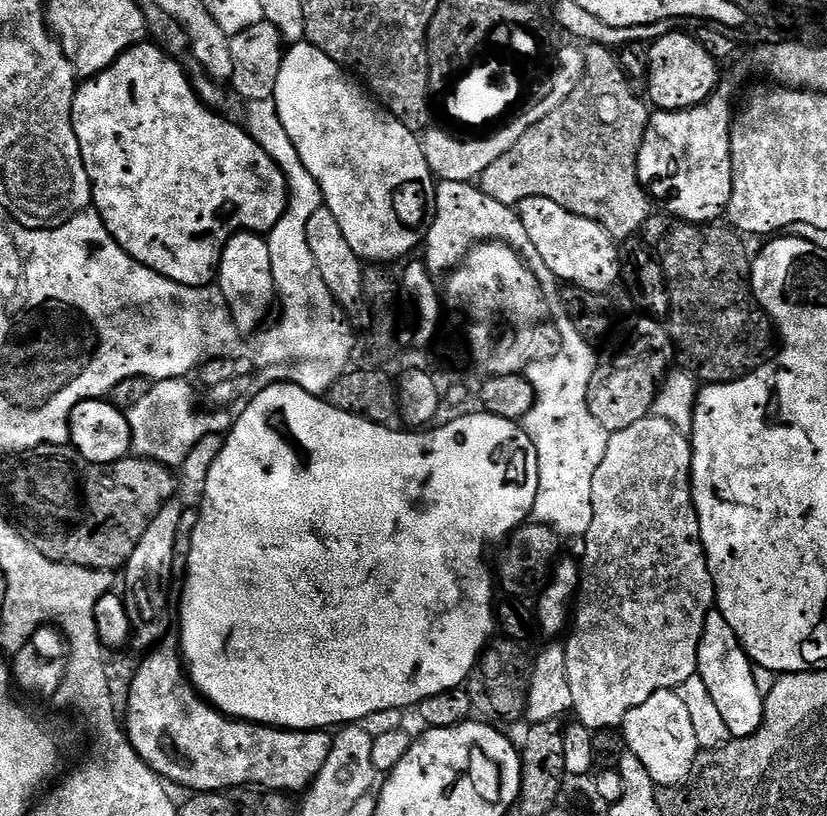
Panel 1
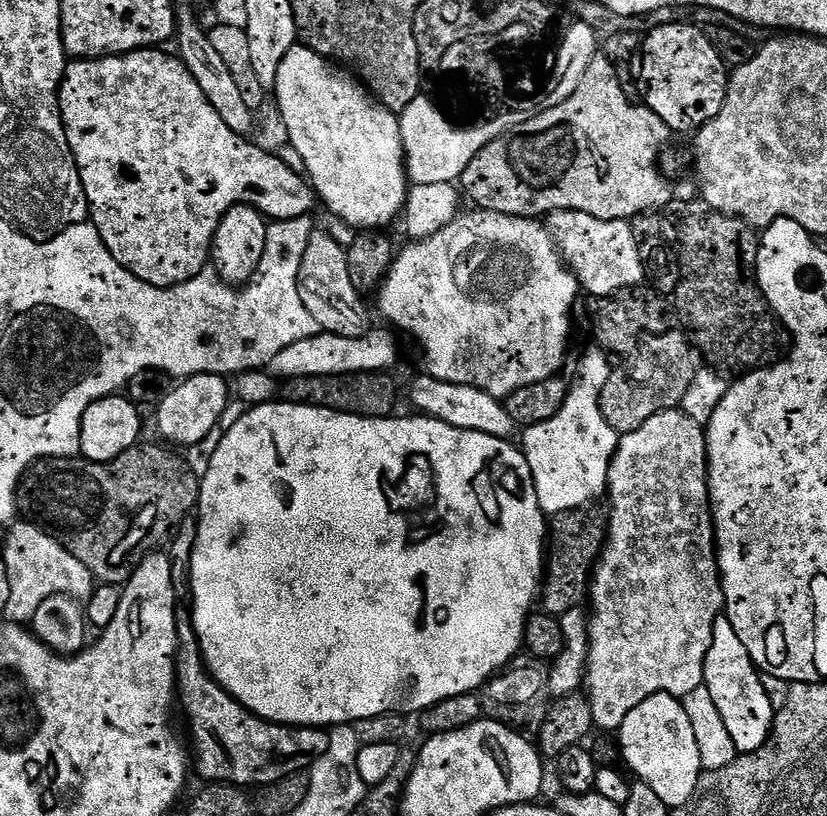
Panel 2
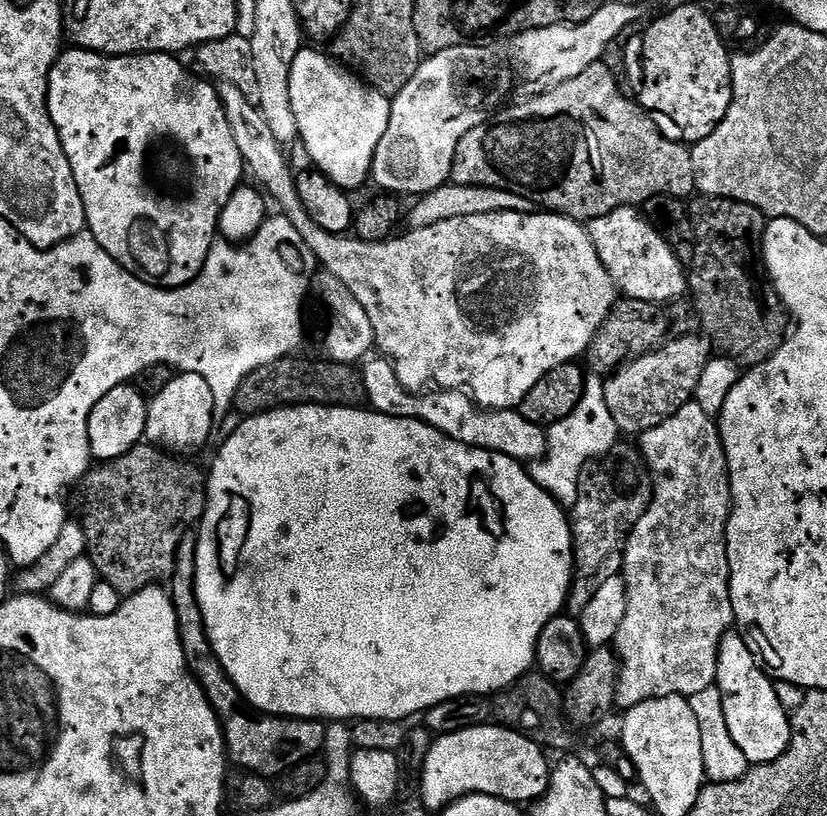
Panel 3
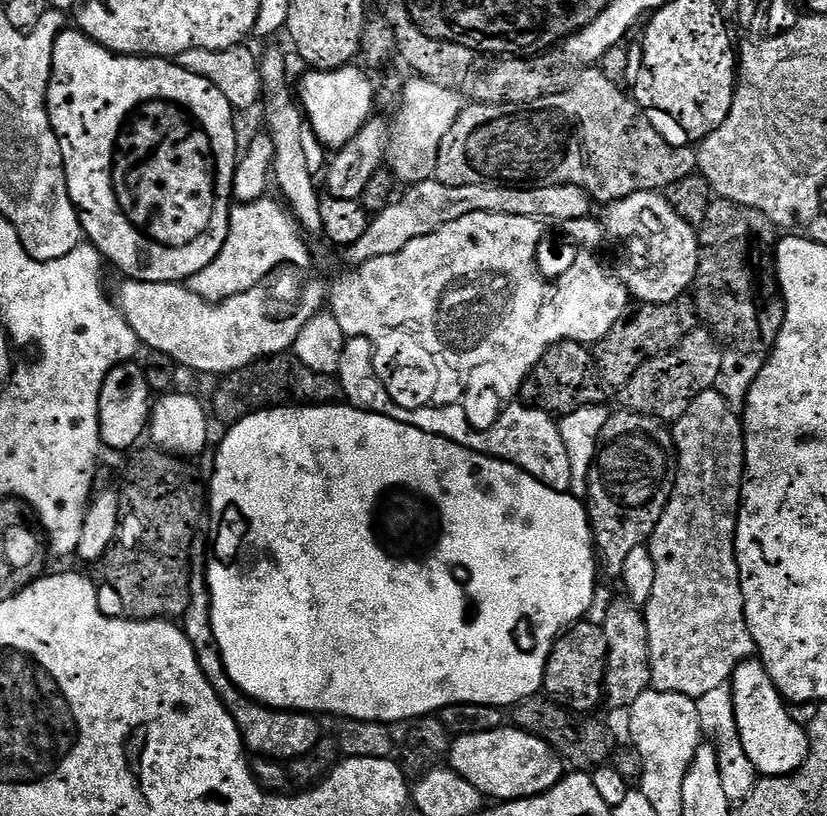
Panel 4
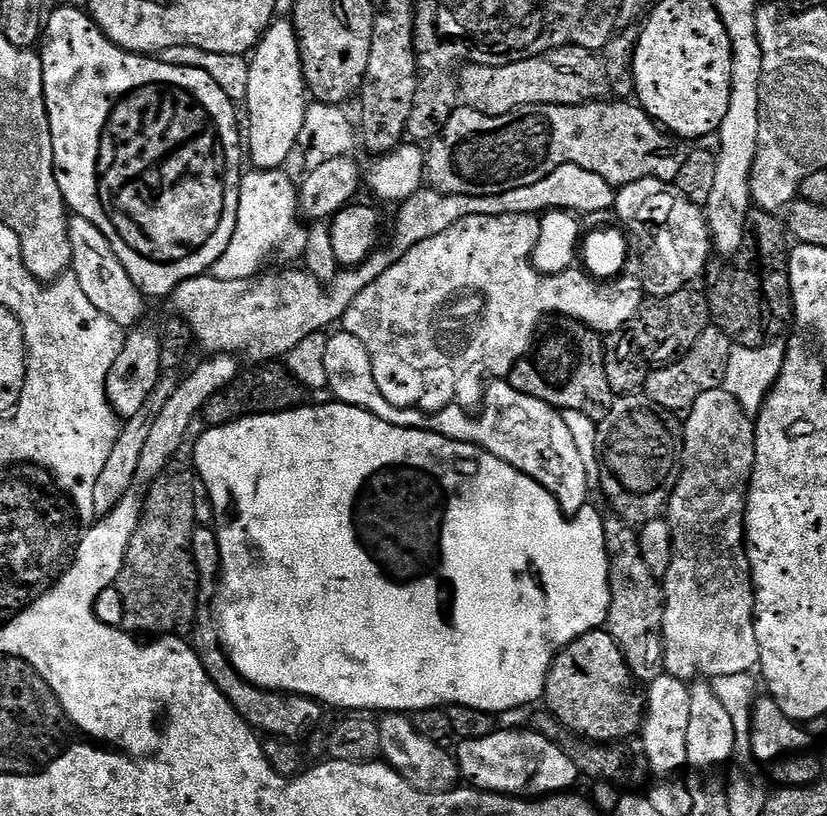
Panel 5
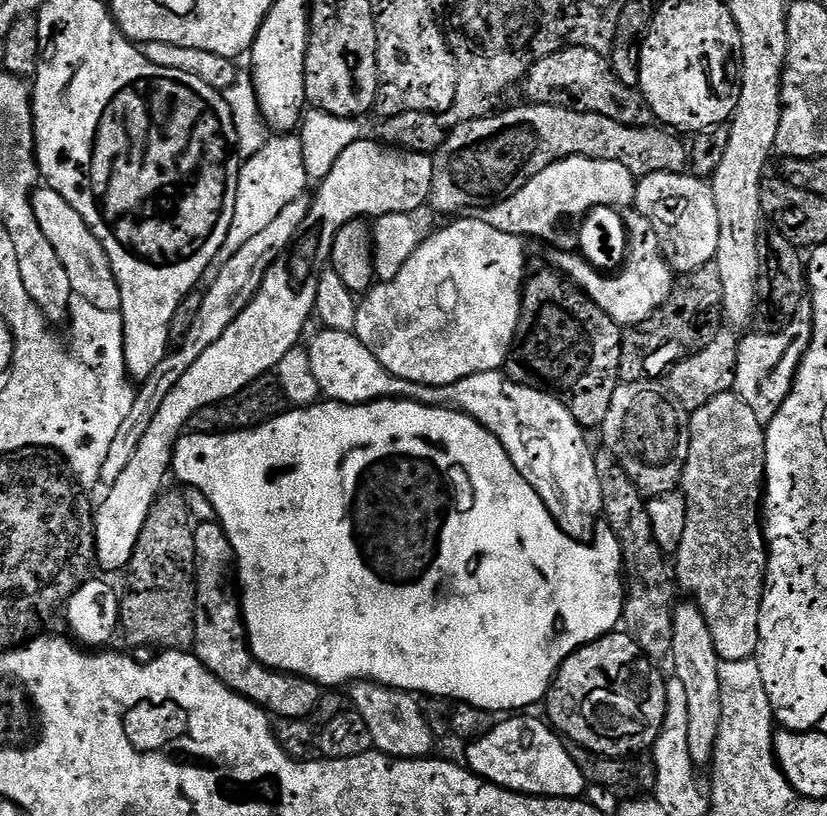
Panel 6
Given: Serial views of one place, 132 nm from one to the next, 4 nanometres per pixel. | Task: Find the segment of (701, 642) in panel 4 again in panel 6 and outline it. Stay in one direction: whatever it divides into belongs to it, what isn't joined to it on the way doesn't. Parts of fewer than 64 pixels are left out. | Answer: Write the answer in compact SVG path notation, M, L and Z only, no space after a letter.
M735 391L718 394L706 402L697 412L690 416L690 454L686 458L684 473L678 488L683 493L686 504L686 530L680 543L680 548L674 554L674 580L689 592L691 599L700 608L714 638L716 653L721 660L751 660L755 657L758 646L758 618L760 617L760 603L764 597L764 578L768 575L768 546L764 538L762 527L762 501L764 498L764 434L766 428L759 424L754 412L746 406L746 402L739 399Z

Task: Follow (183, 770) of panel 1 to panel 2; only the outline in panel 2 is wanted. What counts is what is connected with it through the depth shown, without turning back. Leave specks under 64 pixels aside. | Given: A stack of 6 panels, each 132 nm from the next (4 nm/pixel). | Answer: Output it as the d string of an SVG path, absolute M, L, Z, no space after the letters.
M181 583L176 589L176 598L176 694L192 735L190 752L194 757L195 775L197 772L204 782L263 786L271 784L274 778L295 774L322 758L330 746L325 729L274 724L255 716L212 677L192 621L191 583Z

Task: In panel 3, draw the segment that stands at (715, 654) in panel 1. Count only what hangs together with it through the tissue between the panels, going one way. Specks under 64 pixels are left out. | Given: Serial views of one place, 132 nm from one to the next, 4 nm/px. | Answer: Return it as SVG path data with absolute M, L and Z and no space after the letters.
M729 630L720 643L715 687L722 694L730 738L734 738L738 750L746 754L752 766L774 762L792 741L792 721L789 713L784 713L784 704L775 686L748 641L739 631Z

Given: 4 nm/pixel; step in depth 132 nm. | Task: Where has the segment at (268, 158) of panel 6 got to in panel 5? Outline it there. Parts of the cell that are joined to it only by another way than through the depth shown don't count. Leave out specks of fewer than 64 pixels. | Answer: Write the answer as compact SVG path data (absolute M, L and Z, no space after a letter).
M266 168L248 170L241 175L234 234L222 258L218 258L210 269L211 275L220 280L251 281L265 267L263 264L267 262L268 255L291 234L298 217L298 188L295 183L292 185L286 173L284 170Z

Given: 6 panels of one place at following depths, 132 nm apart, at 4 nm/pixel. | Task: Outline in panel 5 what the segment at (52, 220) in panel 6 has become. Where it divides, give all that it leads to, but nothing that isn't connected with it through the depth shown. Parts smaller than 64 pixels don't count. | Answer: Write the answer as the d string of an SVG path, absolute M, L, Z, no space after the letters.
M73 215L68 221L68 237L70 238L70 250L72 251L71 271L78 278L78 286L82 286L82 294L106 314L121 329L128 330L139 325L144 316L144 303L146 297L137 288L126 266L118 262L110 242L106 242L106 234L94 226L94 222L86 222L86 218Z

